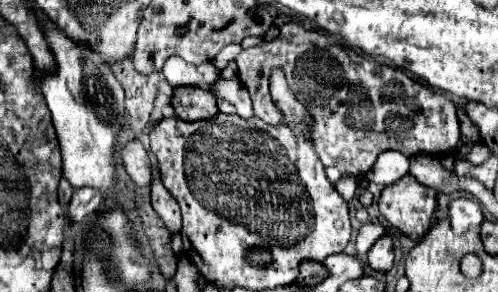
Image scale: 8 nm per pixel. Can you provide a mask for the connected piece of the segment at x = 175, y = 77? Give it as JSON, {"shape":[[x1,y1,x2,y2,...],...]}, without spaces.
{"shape":[[180,57,168,59,164,63,162,73,174,89,184,87,184,85,206,87,208,83,214,83,220,77,220,71,210,61,202,65,190,65,190,63,184,63]]}

